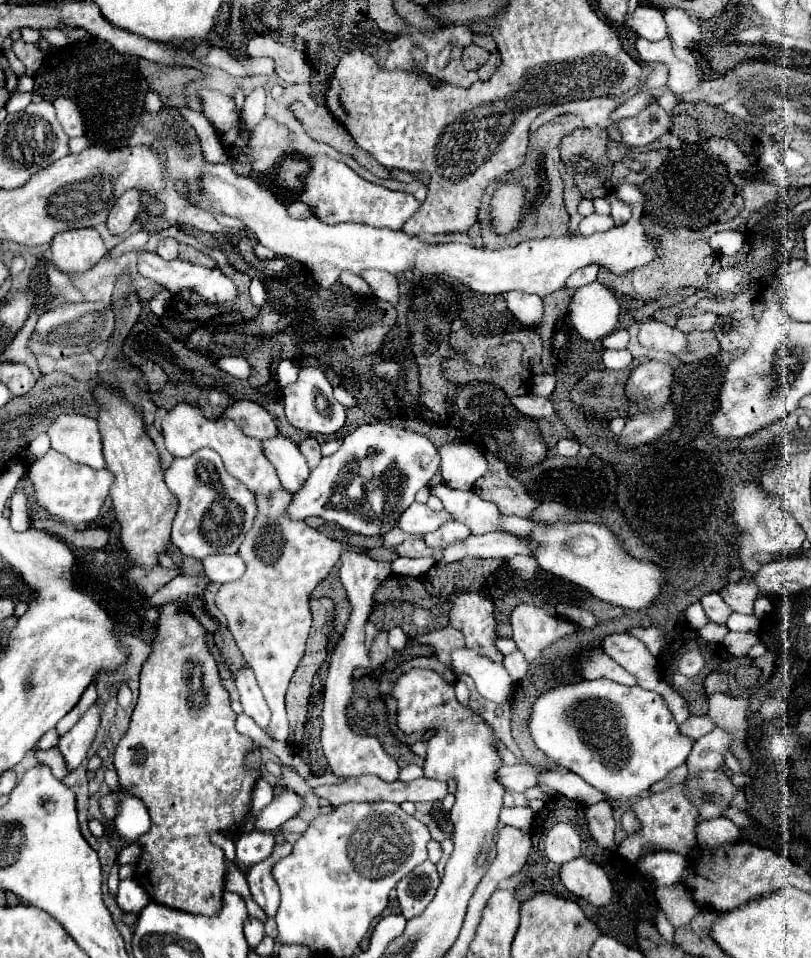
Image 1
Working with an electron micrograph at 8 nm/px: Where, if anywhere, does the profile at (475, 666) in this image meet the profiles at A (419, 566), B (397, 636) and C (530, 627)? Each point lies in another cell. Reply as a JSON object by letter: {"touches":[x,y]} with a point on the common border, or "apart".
{"A":"apart","B":"apart","C":"apart"}

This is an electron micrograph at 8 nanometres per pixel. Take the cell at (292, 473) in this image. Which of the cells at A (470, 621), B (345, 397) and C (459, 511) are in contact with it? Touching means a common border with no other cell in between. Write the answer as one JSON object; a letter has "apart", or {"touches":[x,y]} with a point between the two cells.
{"A":"apart","B":"apart","C":"apart"}

